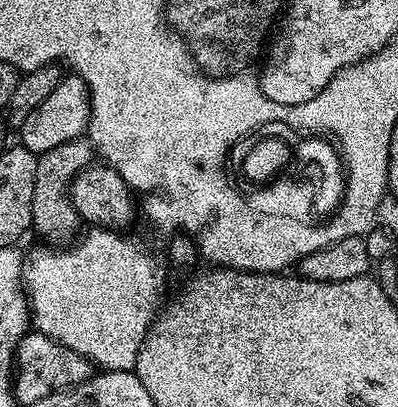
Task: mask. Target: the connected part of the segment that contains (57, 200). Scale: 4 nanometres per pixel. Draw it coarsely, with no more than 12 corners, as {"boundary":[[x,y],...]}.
{"boundary":[[81,136],[38,154],[31,220],[47,243],[80,232],[71,184],[92,164]]}

